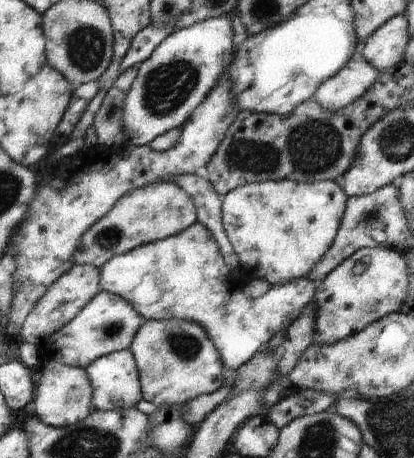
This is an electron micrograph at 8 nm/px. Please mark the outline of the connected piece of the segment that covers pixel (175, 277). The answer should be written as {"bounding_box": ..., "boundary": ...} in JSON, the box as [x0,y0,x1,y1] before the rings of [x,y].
{"bounding_box":[99,221,316,370],"boundary":[[[199,221],[195,222],[189,228],[183,230],[183,232],[165,237],[164,239],[158,240],[157,242],[147,243],[133,250],[127,251],[126,253],[114,256],[110,258],[101,268],[100,268],[100,281],[99,281],[99,291],[109,291],[110,293],[115,293],[121,298],[124,298],[143,318],[147,321],[158,321],[163,319],[187,319],[188,321],[193,321],[199,326],[203,327],[203,330],[207,331],[207,336],[211,339],[211,342],[215,345],[215,348],[220,352],[222,356],[222,364],[227,366],[232,370],[237,370],[240,366],[243,366],[246,362],[249,362],[252,357],[265,346],[271,337],[275,335],[276,332],[282,331],[285,328],[289,328],[289,325],[298,317],[298,314],[312,302],[312,296],[315,294],[316,283],[311,282],[309,278],[303,277],[295,279],[291,282],[285,283],[284,285],[271,287],[263,296],[258,299],[253,300],[252,298],[247,298],[247,295],[241,290],[233,290],[231,292],[231,277],[233,276],[232,270],[225,264],[223,255],[220,253],[217,241],[215,237],[206,229],[204,224]]]}

